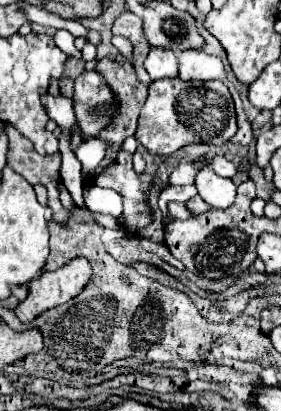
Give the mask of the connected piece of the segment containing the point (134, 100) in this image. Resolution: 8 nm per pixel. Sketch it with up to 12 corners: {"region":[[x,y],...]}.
{"region":[[122,55],[100,59],[94,71],[116,95],[112,123],[96,135],[106,157],[84,183],[116,159],[136,131],[146,85]]}

